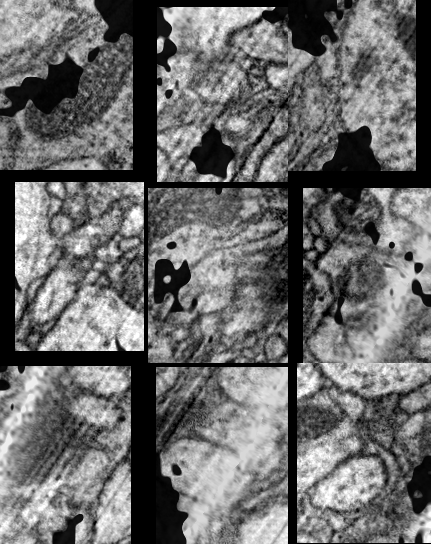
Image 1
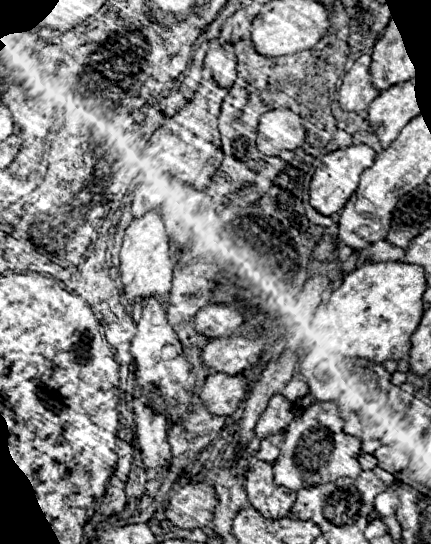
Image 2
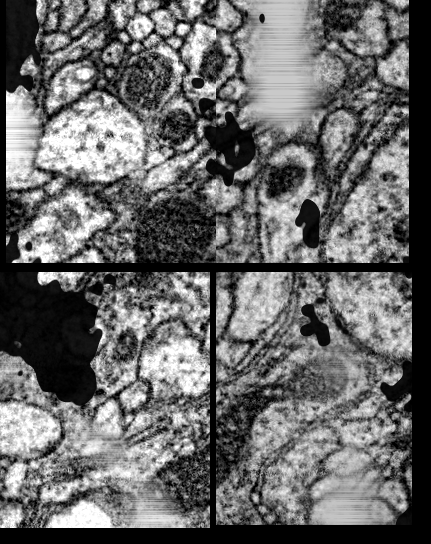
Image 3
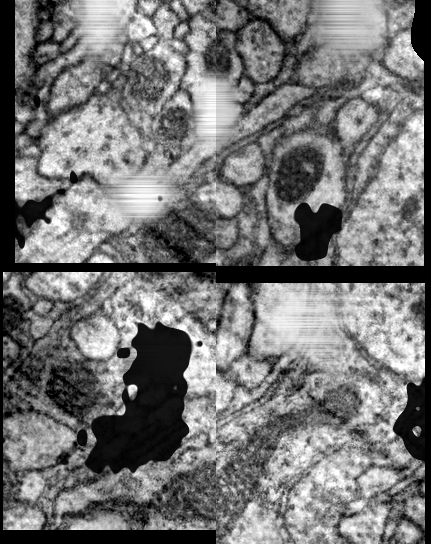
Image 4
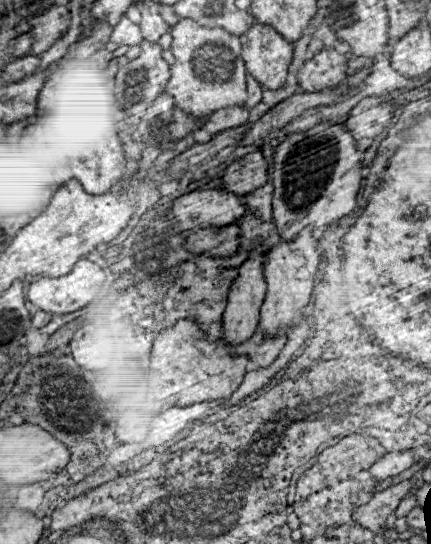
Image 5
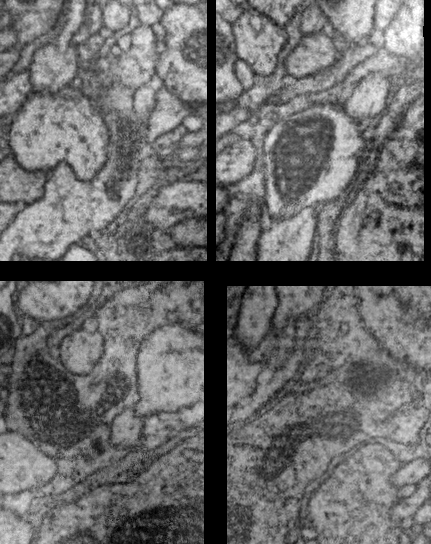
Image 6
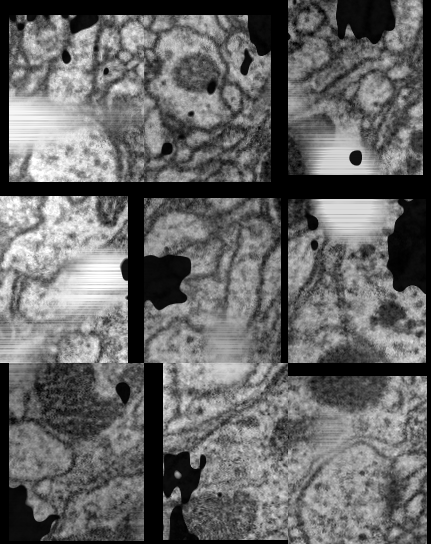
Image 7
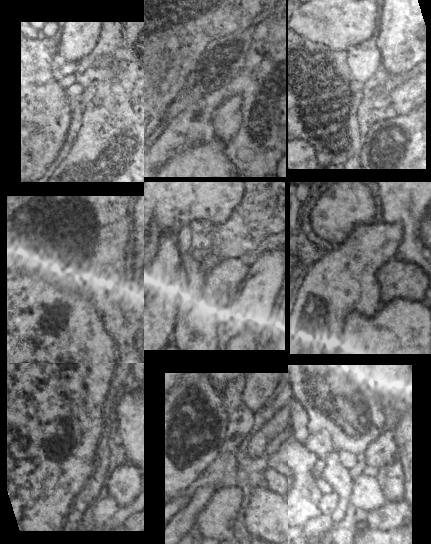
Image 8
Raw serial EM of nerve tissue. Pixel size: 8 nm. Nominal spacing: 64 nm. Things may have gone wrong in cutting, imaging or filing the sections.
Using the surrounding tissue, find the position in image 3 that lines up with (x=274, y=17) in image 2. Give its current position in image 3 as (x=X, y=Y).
(x=33, y=443)

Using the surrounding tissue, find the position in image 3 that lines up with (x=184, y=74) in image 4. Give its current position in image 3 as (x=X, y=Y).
(x=184, y=71)

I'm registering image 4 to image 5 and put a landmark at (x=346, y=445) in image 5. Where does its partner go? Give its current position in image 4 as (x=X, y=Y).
(x=339, y=456)

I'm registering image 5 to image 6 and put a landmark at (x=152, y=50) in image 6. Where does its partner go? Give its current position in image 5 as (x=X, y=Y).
(x=161, y=62)

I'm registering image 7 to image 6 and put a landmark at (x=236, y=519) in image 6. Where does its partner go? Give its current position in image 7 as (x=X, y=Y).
(x=244, y=502)

